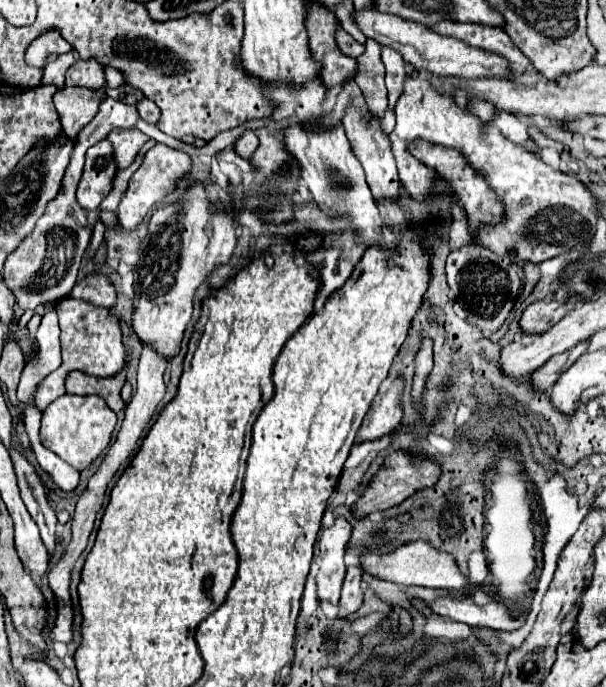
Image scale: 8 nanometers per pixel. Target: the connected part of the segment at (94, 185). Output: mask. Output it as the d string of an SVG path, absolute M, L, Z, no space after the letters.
M102 141L86 151L86 165L76 189L76 199L84 211L96 211L110 193L114 179L114 161L110 161L110 143Z

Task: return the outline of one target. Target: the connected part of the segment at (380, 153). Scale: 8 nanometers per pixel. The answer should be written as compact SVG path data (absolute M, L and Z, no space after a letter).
M350 107L344 115L344 131L346 137L350 141L350 147L356 155L356 159L362 163L364 173L366 173L366 181L370 185L370 191L374 195L376 201L390 201L390 203L398 203L398 193L400 193L400 181L398 181L398 171L394 165L394 157L390 153L390 139L386 135L380 133L380 121L372 117L370 123L362 121L362 115L358 113L358 109Z

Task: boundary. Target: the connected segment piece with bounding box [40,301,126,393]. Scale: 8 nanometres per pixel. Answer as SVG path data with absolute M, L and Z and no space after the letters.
M64 301L56 307L60 319L60 343L62 343L62 365L50 373L40 387L48 387L48 391L64 393L64 379L70 371L84 371L94 377L116 377L124 367L124 347L120 323L116 317L108 313L104 307L94 307L84 301Z

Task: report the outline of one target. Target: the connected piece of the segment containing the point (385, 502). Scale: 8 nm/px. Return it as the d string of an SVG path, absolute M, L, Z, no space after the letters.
M392 451L392 453L386 455L384 467L372 477L372 481L370 481L368 489L364 491L364 495L354 503L354 511L356 511L358 517L364 517L368 513L384 511L388 507L394 507L394 505L402 503L406 497L414 495L418 489L434 485L438 481L438 475L440 475L440 467L434 465L432 461L426 461L426 459L416 461L404 451Z

